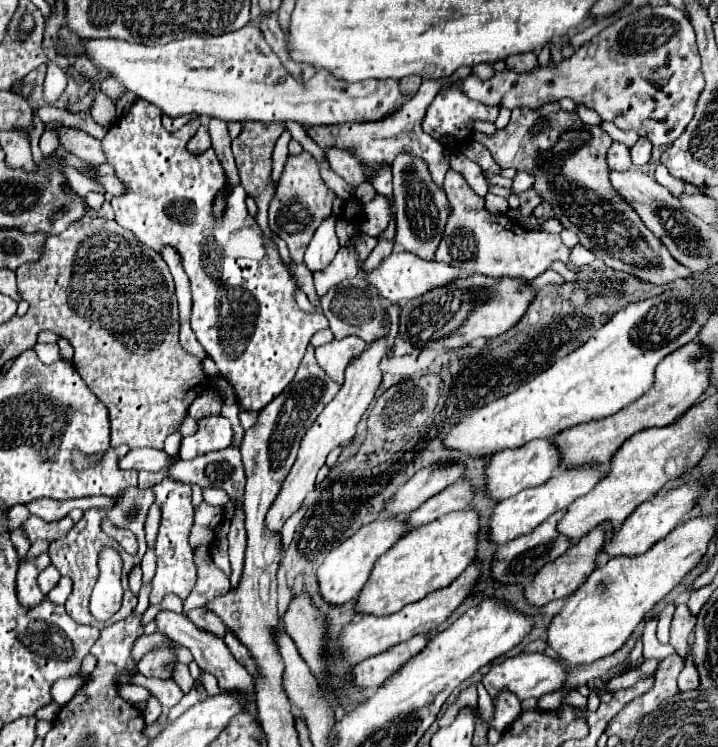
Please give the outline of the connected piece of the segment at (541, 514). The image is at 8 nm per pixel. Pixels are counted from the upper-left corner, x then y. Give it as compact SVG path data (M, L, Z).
M602 468L560 470L558 474L554 474L554 478L550 478L548 482L544 482L542 486L536 486L532 490L524 490L524 492L508 498L504 502L498 502L496 508L492 510L492 516L490 516L488 540L494 542L494 544L506 544L506 542L514 540L516 536L522 536L522 534L532 532L548 516L552 516L558 510L564 510L576 498L588 494L588 490L592 490L596 486L596 482L600 482L602 476L604 476L604 470Z

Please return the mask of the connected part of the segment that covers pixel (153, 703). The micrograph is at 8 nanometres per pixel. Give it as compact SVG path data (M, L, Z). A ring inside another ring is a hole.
M151 696L148 699L146 709L144 711L146 725L154 724L161 714L162 714L161 703L158 701L156 697Z

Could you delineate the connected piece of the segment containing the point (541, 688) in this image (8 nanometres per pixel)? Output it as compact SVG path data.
M518 654L518 656L510 656L506 660L502 660L500 664L494 664L490 668L490 672L482 678L482 684L486 688L486 692L496 698L502 690L512 692L514 696L518 696L518 700L526 700L526 698L540 698L542 694L550 694L554 690L558 690L564 684L564 666L560 666L560 662L556 662L556 658L548 656L548 654Z

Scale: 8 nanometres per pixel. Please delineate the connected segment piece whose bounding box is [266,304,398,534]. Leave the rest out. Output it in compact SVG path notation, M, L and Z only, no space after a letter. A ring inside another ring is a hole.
M390 304L388 308L388 314L392 314L392 334L388 334L388 342L374 342L372 346L366 348L364 354L360 354L360 358L356 358L356 362L352 362L352 366L348 366L346 370L346 378L344 378L344 384L340 388L340 392L336 394L336 398L322 410L320 418L312 424L312 430L308 430L308 434L304 436L302 444L300 444L300 450L298 450L298 458L290 470L290 474L286 476L276 500L272 502L268 514L266 514L266 528L270 532L280 532L284 522L296 512L302 508L304 504L304 498L314 490L314 482L316 482L316 474L318 470L324 466L326 462L326 456L330 454L332 448L336 446L344 446L348 444L354 434L356 434L356 424L360 422L362 414L368 410L378 386L380 386L380 380L382 380L382 372L380 372L380 360L382 356L386 356L386 352L392 348L392 342L396 338L396 332L398 332L398 306L396 304Z

